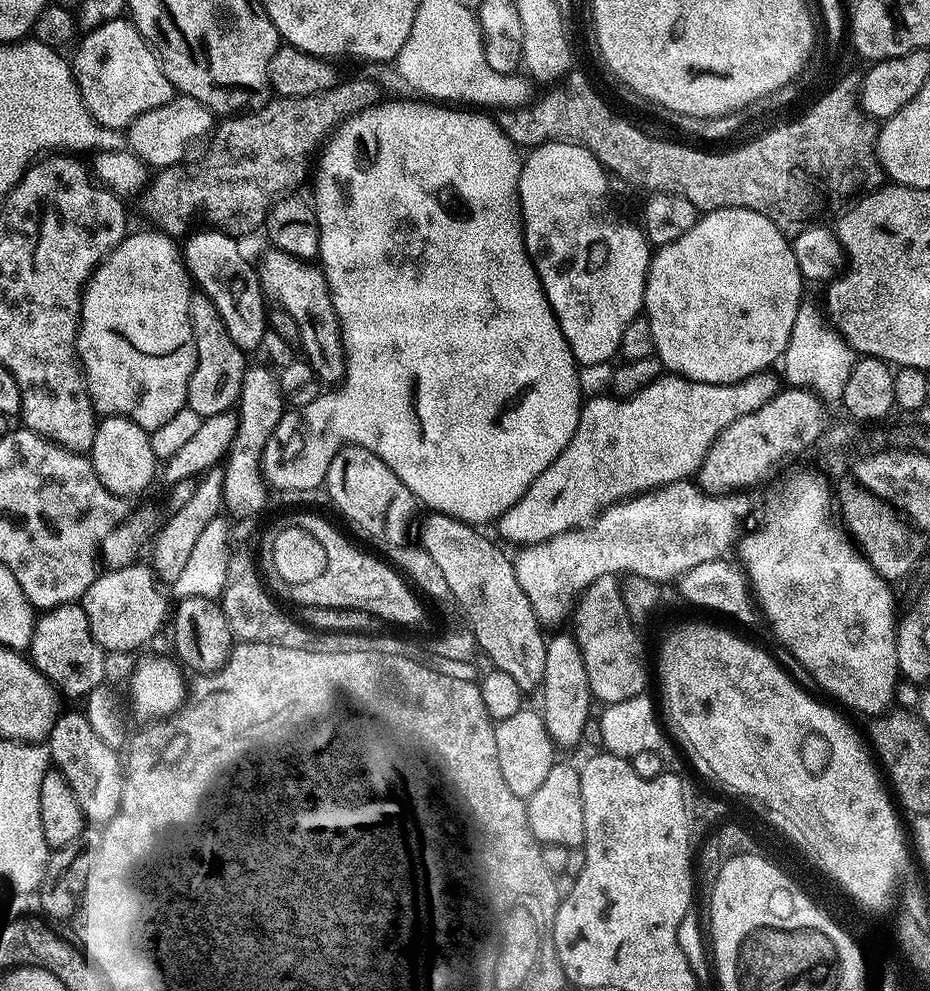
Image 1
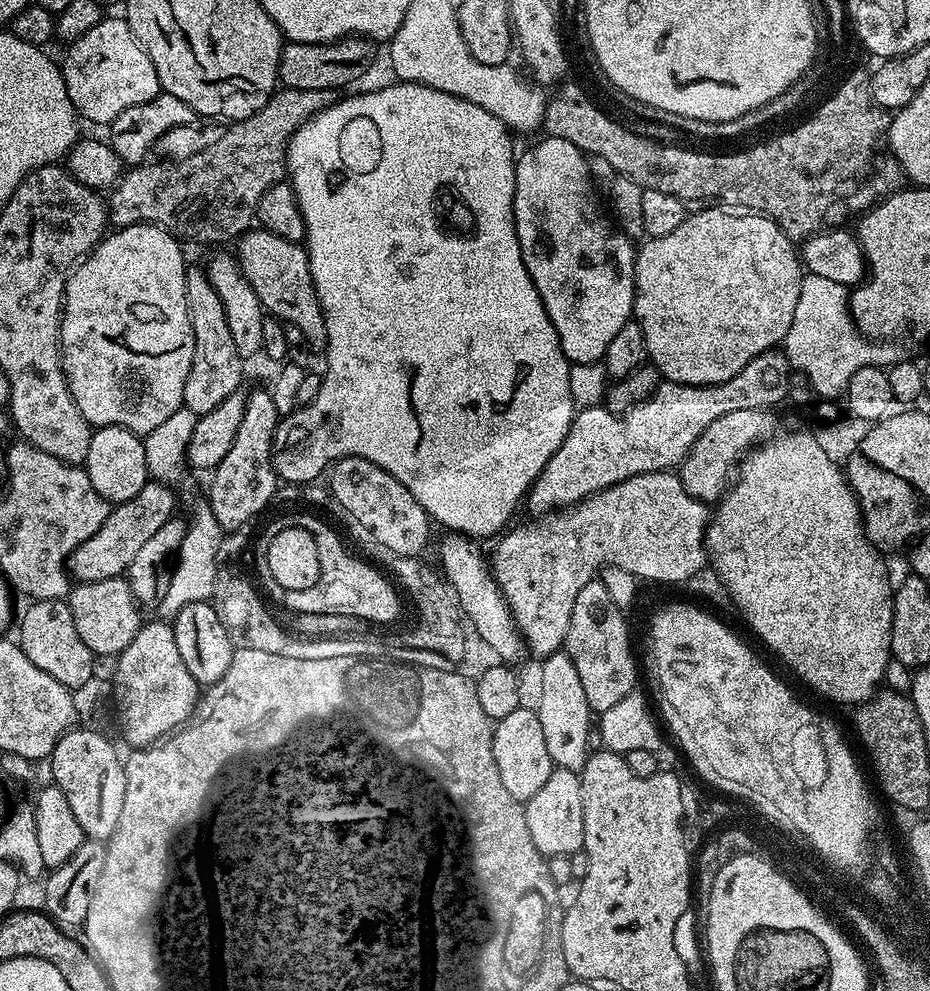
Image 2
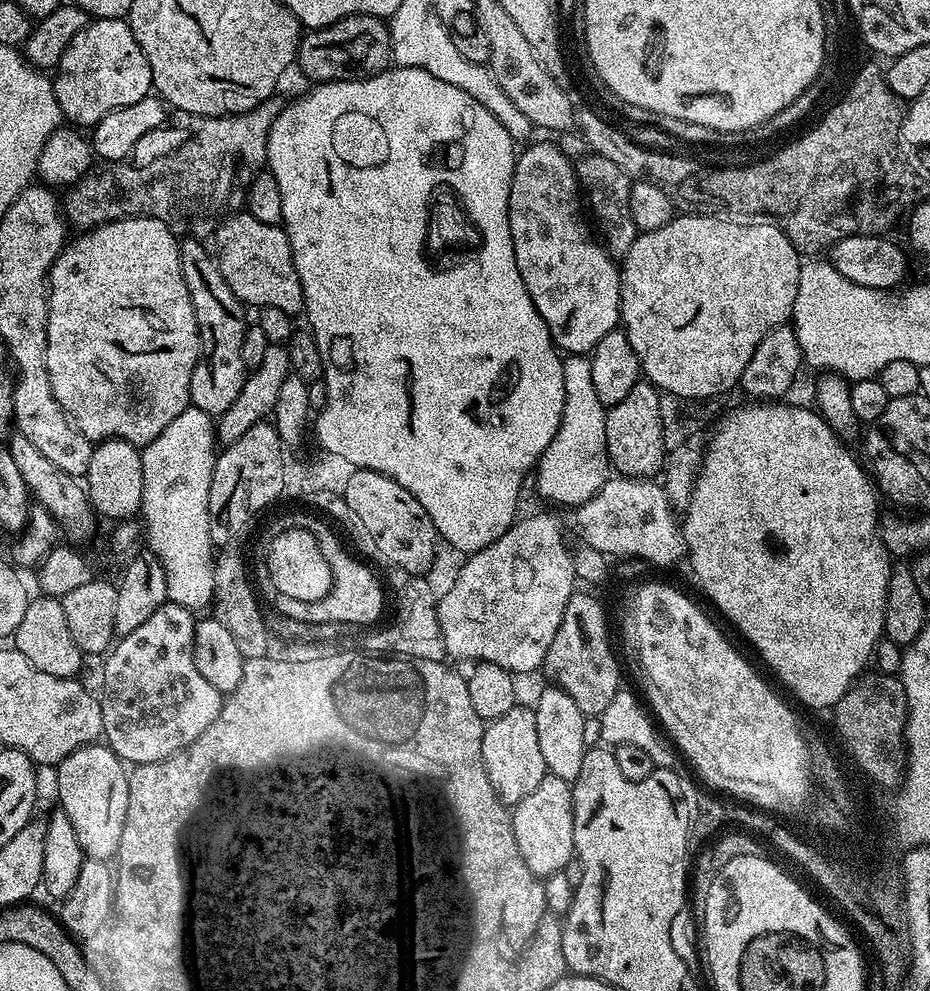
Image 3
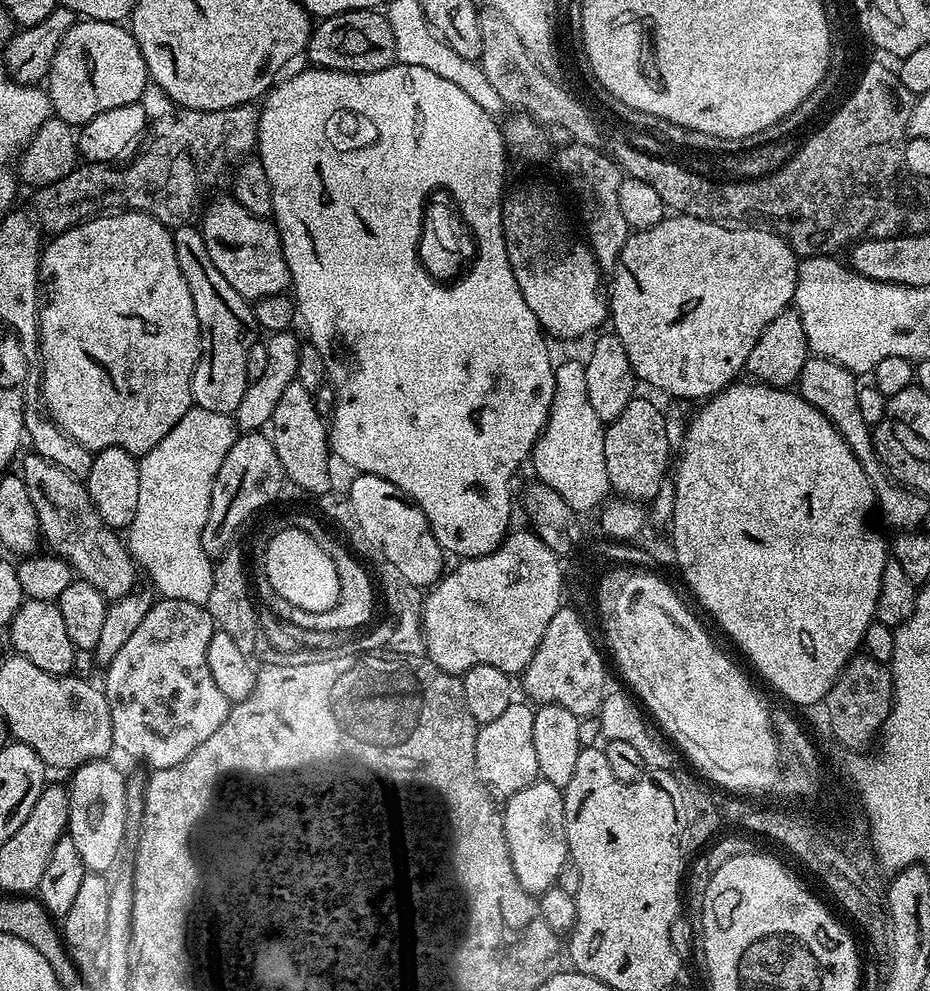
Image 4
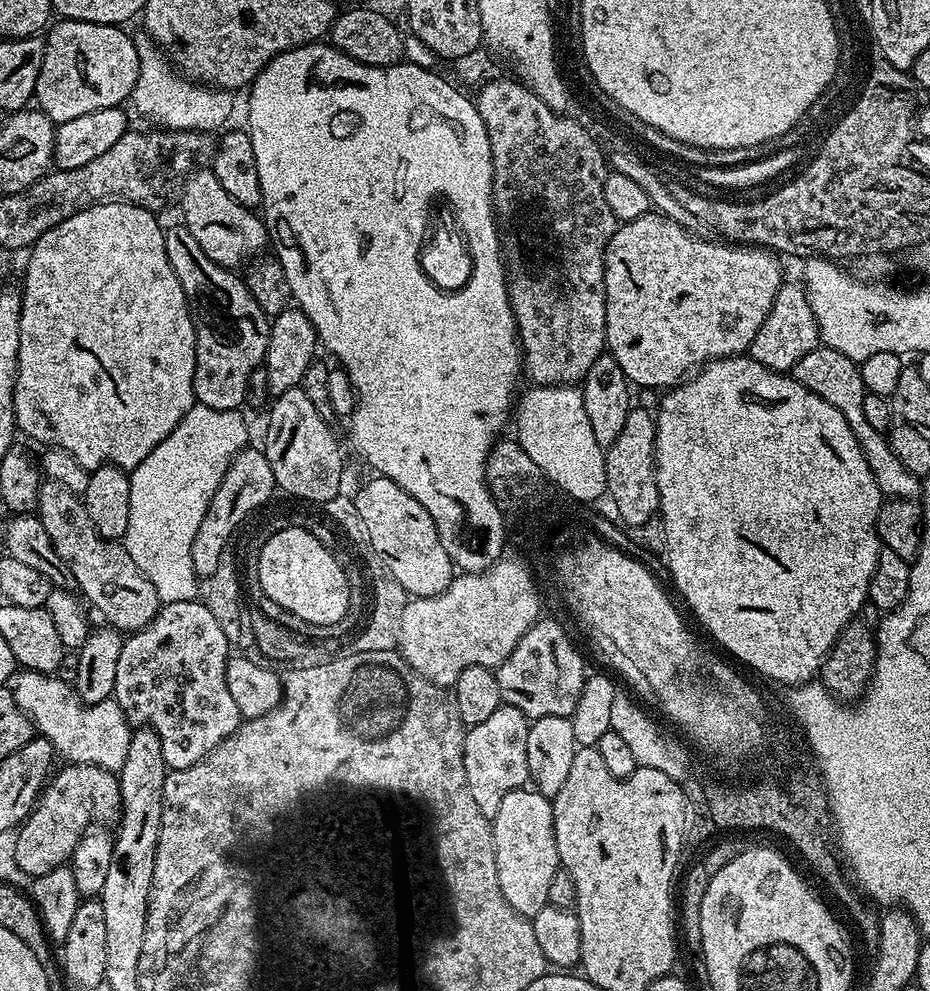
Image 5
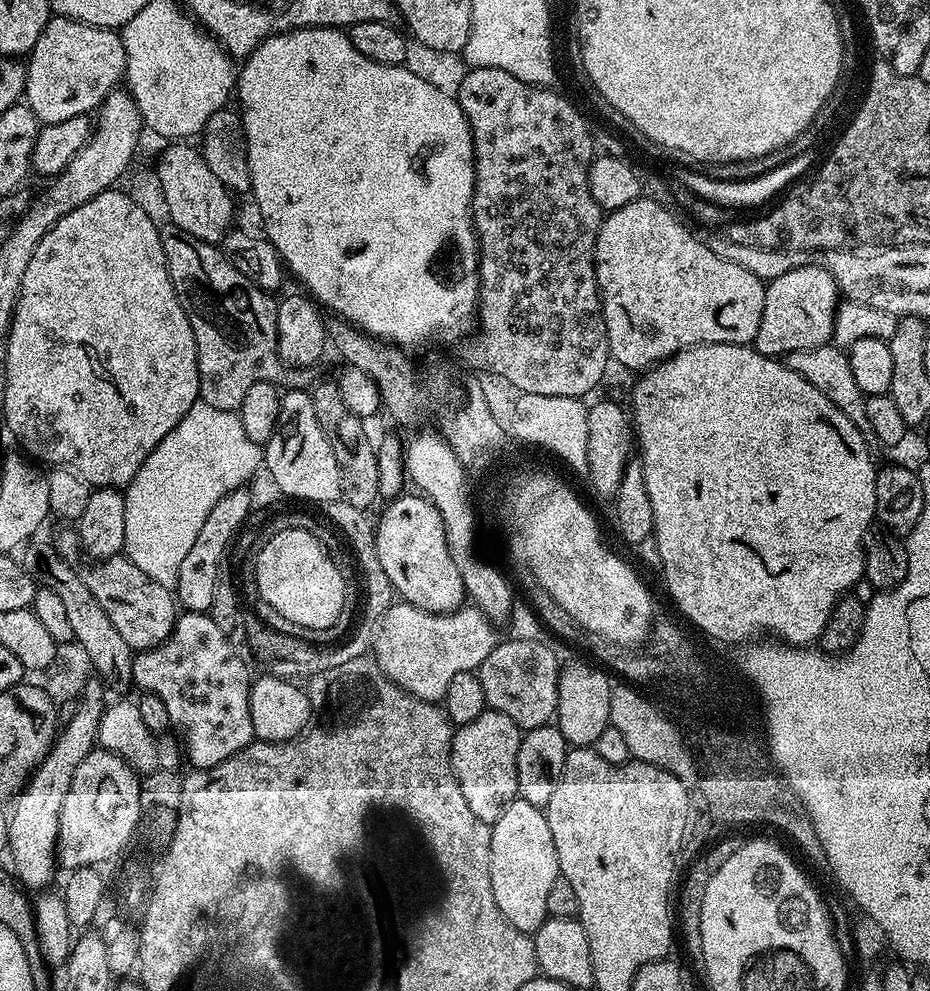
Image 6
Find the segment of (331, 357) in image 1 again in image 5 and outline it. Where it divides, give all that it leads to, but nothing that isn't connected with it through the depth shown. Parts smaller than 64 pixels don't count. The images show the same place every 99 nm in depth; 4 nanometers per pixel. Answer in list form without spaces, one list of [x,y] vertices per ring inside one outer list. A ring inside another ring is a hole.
[[[200,166],[188,173],[178,196],[179,204],[184,211],[183,227],[194,234],[198,246],[202,246],[206,253],[206,258],[218,262],[224,268],[239,269],[243,260],[251,261],[260,254],[255,252],[269,247],[270,237],[263,219],[253,209],[243,208],[238,202],[234,202],[234,198],[230,198],[230,194],[222,190],[222,182],[218,182],[211,167]]]

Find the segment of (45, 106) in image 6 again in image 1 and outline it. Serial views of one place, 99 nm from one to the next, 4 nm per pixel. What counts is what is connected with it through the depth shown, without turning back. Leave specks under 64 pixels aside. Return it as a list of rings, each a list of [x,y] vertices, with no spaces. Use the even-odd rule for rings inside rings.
[[[121,18],[114,22],[106,22],[106,26],[98,26],[85,31],[79,37],[75,48],[76,57],[71,57],[70,60],[72,74],[76,77],[76,85],[82,94],[82,102],[99,124],[104,124],[107,128],[124,130],[142,114],[146,114],[146,110],[154,110],[172,100],[174,89],[162,70],[160,59],[131,19]]]

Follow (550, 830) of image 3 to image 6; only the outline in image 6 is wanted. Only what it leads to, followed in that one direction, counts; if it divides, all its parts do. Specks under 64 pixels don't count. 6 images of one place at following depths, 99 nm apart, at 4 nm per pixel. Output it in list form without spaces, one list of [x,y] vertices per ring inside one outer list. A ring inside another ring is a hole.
[[[516,799],[502,810],[502,818],[491,824],[492,837],[490,838],[490,882],[494,890],[494,902],[498,902],[498,910],[519,932],[534,934],[549,919],[546,910],[546,898],[560,877],[558,866],[558,850],[554,850],[554,834],[550,834],[550,822],[545,809],[532,805],[522,799]]]

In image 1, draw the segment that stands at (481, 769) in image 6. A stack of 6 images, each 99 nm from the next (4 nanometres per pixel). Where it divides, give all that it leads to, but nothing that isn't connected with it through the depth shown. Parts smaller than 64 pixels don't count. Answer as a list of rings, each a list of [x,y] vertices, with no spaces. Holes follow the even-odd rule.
[[[531,706],[518,710],[518,714],[510,714],[510,718],[495,721],[496,733],[494,746],[498,746],[498,770],[502,770],[502,778],[506,778],[506,786],[515,796],[527,798],[546,782],[546,774],[550,774],[552,765],[557,763],[558,751],[551,734],[546,730],[546,722],[539,711]]]

